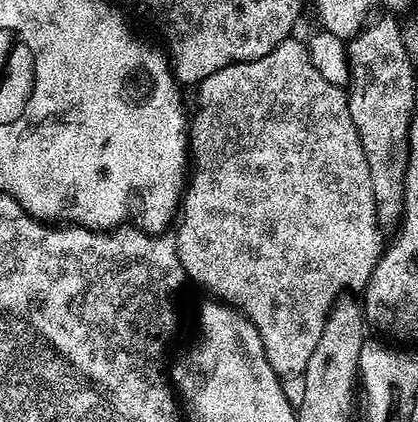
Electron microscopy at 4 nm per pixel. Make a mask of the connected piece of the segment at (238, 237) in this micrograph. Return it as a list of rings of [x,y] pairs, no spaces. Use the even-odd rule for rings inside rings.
[[[297,38],[283,41],[279,46],[275,46],[275,50],[271,50],[271,54],[263,58],[233,64],[211,74],[196,85],[195,92],[197,105],[191,108],[191,119],[187,124],[191,167],[187,172],[185,195],[181,197],[179,219],[175,224],[179,262],[190,281],[193,279],[195,283],[202,284],[209,290],[210,297],[230,304],[257,327],[267,362],[277,371],[278,376],[300,376],[304,373],[307,362],[311,362],[311,354],[319,342],[319,334],[323,334],[329,309],[344,293],[341,292],[344,288],[364,289],[383,251],[381,234],[377,230],[379,221],[375,194],[371,186],[371,170],[367,164],[367,154],[363,150],[361,136],[357,132],[355,122],[351,122],[349,97],[345,88],[327,82],[327,78],[323,78],[323,74],[319,74],[319,70],[311,66],[308,47],[302,41],[300,44]]]

